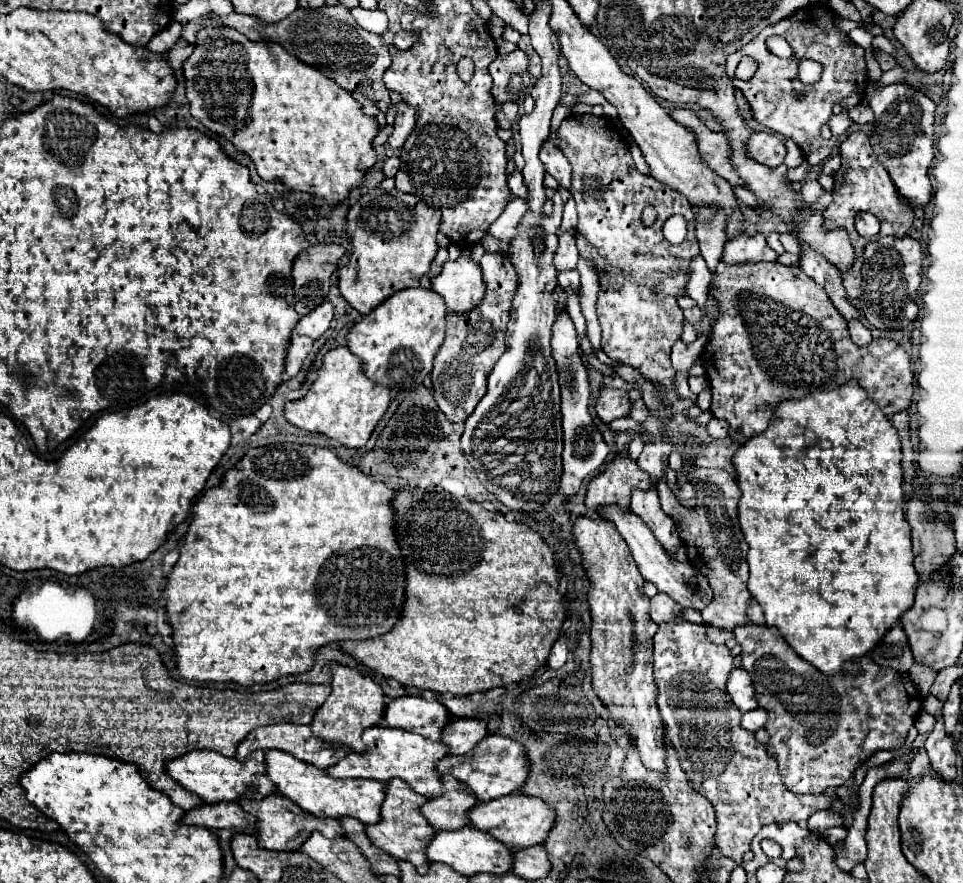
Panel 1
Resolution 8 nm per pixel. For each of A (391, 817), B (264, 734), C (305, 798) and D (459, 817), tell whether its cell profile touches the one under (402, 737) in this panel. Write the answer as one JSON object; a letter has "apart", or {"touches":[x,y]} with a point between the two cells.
{"A":{"touches":[408,785]},"B":{"touches":[339,759]},"C":{"touches":[354,777]},"D":{"touches":[437,796]}}

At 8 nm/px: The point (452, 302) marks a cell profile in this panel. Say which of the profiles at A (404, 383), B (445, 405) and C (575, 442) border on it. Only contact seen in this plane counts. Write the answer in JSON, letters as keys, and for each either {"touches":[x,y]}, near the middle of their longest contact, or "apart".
{"A":{"touches":[442,297]},"B":{"touches":[481,299]},"C":"apart"}

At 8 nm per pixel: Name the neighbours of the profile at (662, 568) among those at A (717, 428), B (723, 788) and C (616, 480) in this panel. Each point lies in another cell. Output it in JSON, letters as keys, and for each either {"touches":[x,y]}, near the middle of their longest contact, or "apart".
{"A":"apart","B":{"touches":[671,598]},"C":{"touches":[612,505]}}

